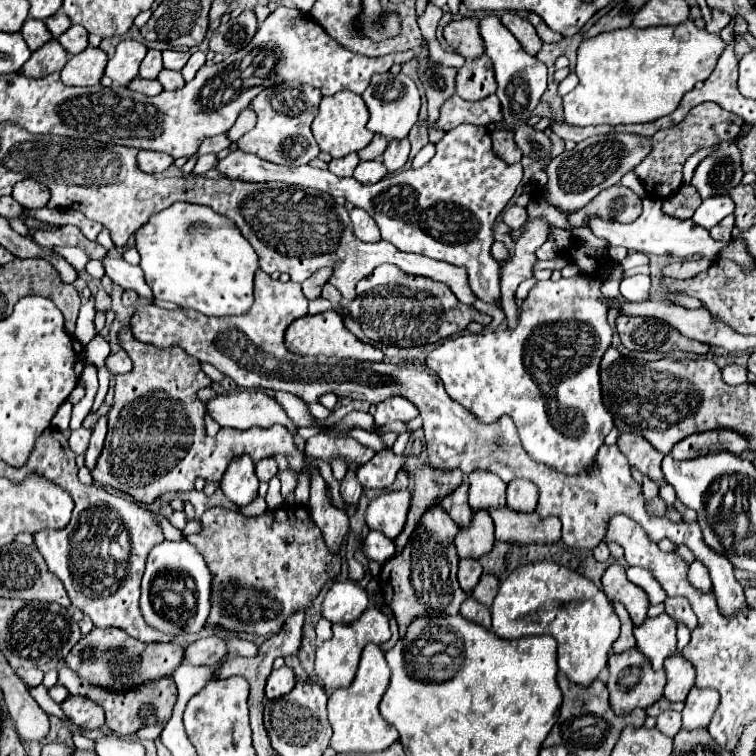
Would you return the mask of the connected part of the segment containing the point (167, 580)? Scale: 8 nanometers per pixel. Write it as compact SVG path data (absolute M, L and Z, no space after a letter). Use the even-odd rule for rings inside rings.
M186 539L162 541L150 551L142 577L140 609L146 623L162 633L184 637L202 631L210 611L210 571L202 555Z

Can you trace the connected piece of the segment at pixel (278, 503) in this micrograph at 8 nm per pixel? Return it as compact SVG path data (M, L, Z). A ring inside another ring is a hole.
M278 476L269 481L269 488L265 497L267 508L270 511L278 509L284 504L284 497L281 494L281 483Z

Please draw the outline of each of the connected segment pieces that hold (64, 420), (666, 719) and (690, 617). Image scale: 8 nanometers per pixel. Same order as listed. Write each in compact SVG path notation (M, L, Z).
M64 401L56 413L56 417L52 419L52 427L56 431L66 431L68 425L70 425L70 413L72 413L72 403L70 401Z
M662 711L658 715L656 727L668 737L674 737L680 731L680 725L682 725L682 715L678 711Z
M666 597L664 599L664 611L674 621L686 623L690 629L696 627L696 615L694 615L688 599L684 599L684 597Z

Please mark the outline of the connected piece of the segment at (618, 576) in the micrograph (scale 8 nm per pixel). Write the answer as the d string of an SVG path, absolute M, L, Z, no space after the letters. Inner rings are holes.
M610 565L602 577L602 587L604 587L604 593L608 595L610 601L620 601L626 607L634 625L644 623L646 611L648 611L646 593L626 579L624 567Z

